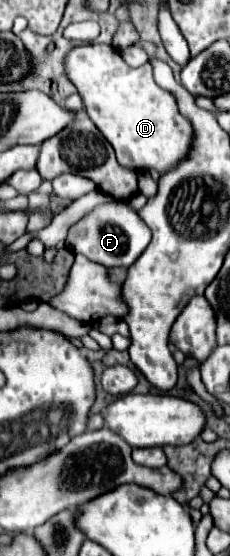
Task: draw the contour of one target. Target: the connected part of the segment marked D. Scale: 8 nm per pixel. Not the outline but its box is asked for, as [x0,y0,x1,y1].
[66,44,194,174]

